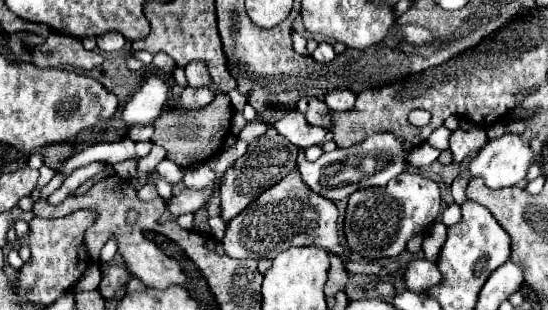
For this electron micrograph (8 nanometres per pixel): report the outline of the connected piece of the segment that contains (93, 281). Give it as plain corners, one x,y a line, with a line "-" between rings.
90,264
86,268
86,272
82,274
82,278
78,280
78,284
74,284
74,288
70,288
70,292
76,294
76,292
86,292
86,290
96,290
100,280
102,280
100,266
98,264

